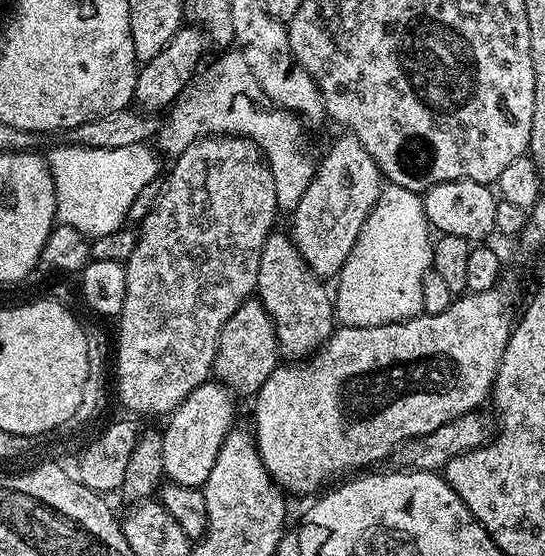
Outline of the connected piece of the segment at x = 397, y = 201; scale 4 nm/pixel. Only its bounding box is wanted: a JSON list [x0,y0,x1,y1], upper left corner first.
[332,183,433,328]

